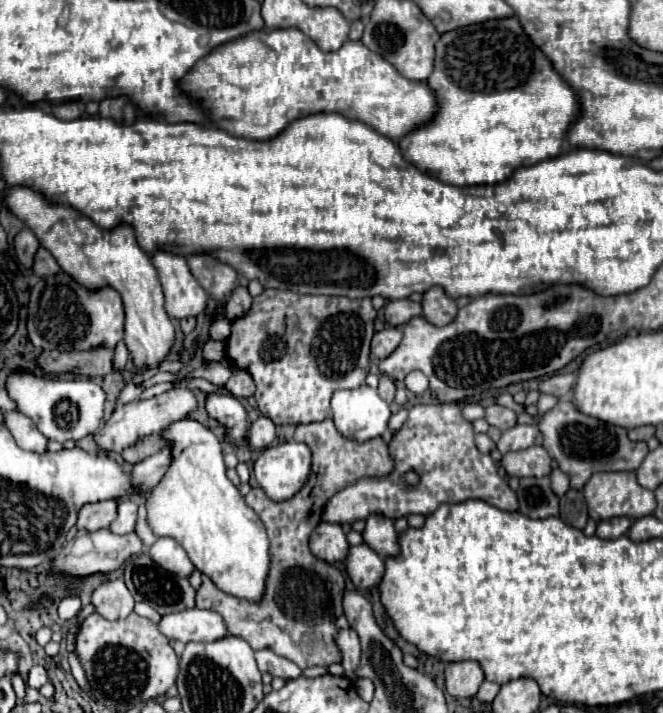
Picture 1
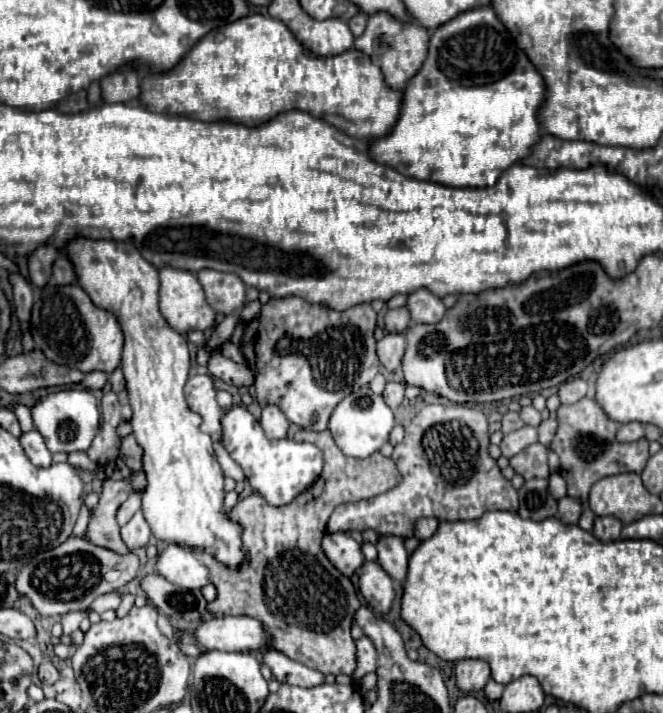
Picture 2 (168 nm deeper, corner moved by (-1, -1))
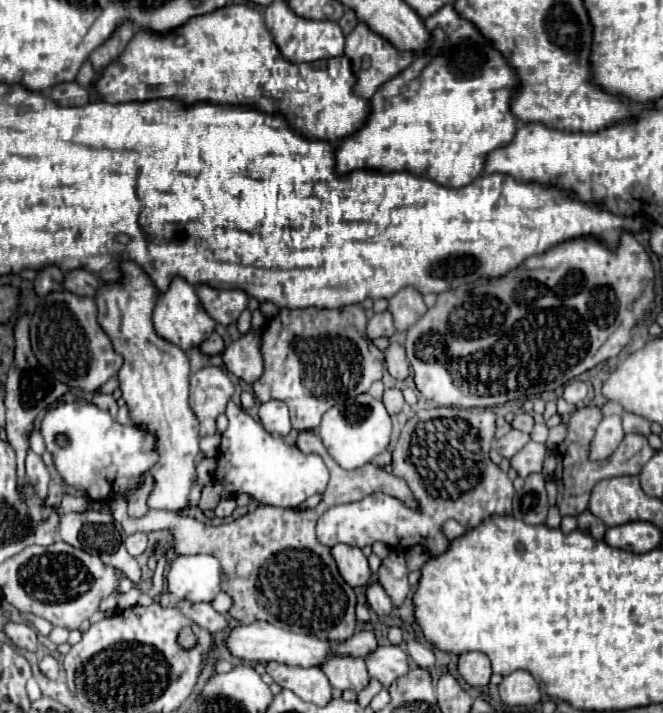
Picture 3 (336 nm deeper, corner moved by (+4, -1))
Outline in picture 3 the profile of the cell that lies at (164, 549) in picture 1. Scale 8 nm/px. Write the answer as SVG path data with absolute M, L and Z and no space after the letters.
M178 555L170 563L166 581L176 599L212 601L220 591L220 563L212 555Z

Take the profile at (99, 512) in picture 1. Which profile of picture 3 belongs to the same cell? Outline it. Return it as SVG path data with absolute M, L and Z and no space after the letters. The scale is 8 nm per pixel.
M146 475L142 479L142 485L138 485L138 489L130 489L126 493L126 503L128 503L128 515L130 517L142 517L148 511L146 505L146 497L152 491L152 477Z

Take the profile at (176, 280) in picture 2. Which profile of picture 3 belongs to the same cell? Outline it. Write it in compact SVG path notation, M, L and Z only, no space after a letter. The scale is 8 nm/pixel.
M174 277L168 291L160 293L156 307L154 307L154 313L152 313L152 321L154 321L154 329L160 337L164 337L170 343L176 343L184 351L188 347L200 345L214 331L214 325L216 325L216 321L202 309L200 301L194 293L194 285L190 285L182 277Z

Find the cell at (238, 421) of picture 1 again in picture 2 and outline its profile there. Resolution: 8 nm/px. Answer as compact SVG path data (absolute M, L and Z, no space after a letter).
M233 407L223 419L223 447L241 465L249 485L265 497L269 505L287 505L299 493L309 489L323 471L323 451L313 443L299 443L295 439L267 439L259 421L247 407Z

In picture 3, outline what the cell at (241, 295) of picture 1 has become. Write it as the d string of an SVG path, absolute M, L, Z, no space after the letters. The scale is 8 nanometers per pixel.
M256 311L256 331L242 335L238 341L228 345L222 355L224 367L232 375L242 379L244 383L254 383L262 375L262 357L260 357L260 347L258 347L260 335L258 333L264 323L266 323L264 315Z

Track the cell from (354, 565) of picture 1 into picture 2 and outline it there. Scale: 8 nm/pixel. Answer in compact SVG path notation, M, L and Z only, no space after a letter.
M369 561L363 563L361 571L363 573L359 577L359 589L367 605L375 613L381 613L381 615L389 613L395 601L395 589L393 589L391 577L387 577L387 573L383 573L383 569L379 569L377 563L369 563Z

